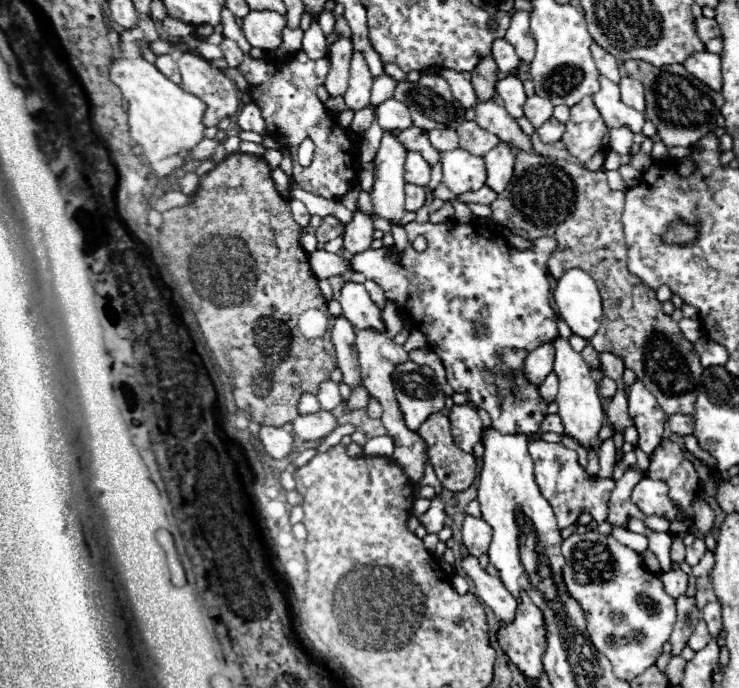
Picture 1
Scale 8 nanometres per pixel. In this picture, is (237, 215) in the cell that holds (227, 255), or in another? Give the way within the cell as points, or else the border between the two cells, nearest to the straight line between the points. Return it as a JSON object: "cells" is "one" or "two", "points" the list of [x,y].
{"cells":"one","points":[[225,235]]}

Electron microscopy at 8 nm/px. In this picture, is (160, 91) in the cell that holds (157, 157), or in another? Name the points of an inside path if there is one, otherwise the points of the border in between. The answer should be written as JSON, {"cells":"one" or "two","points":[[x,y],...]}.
{"cells":"one","points":[[159,154]]}

